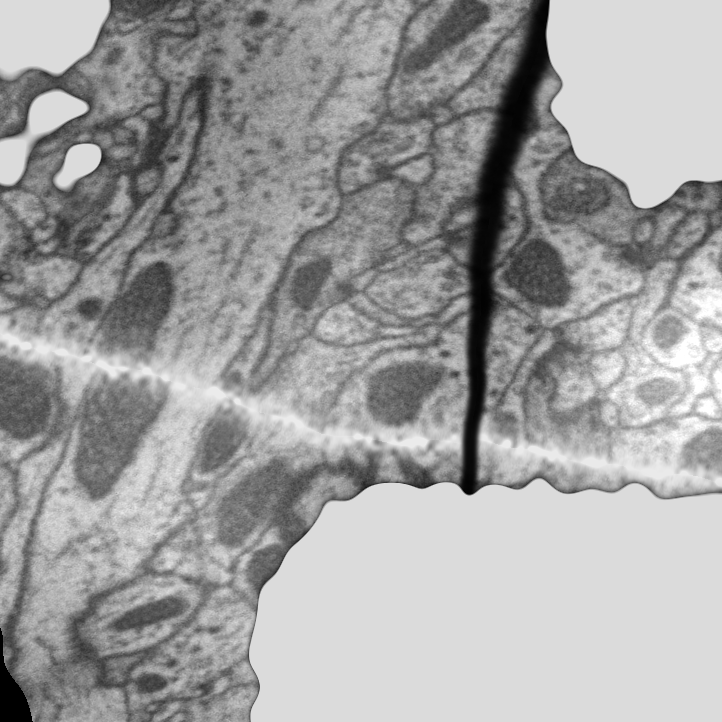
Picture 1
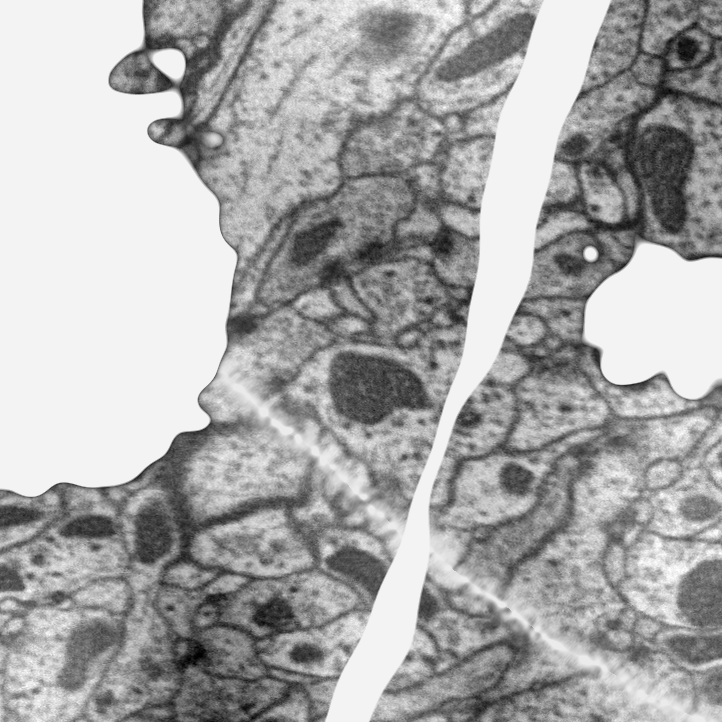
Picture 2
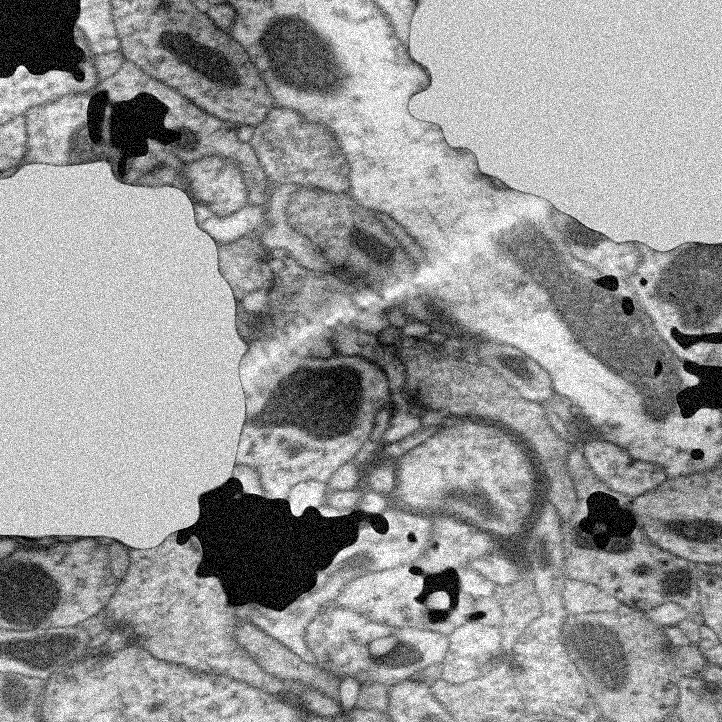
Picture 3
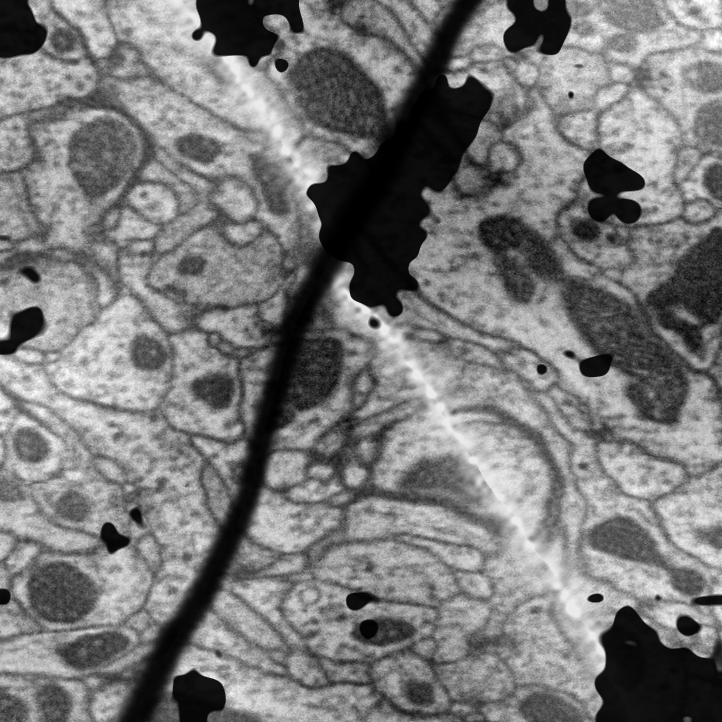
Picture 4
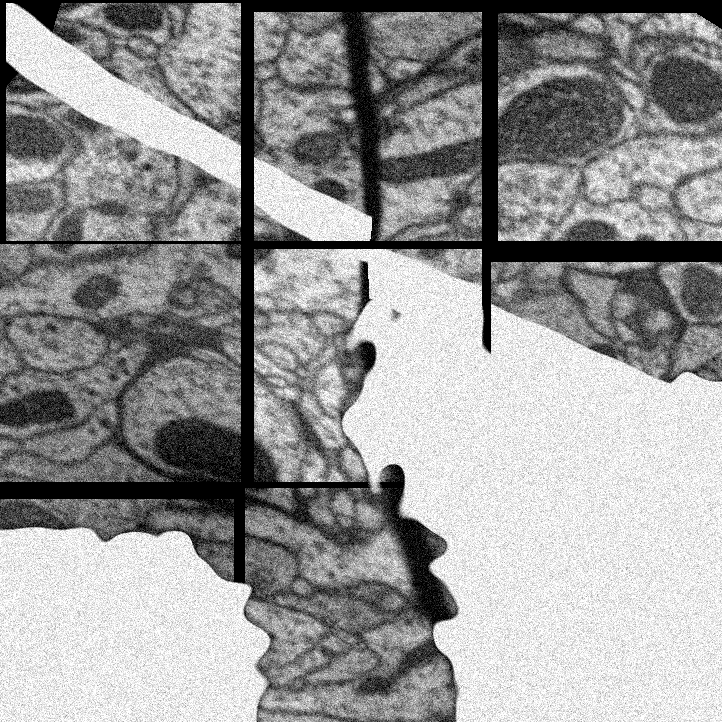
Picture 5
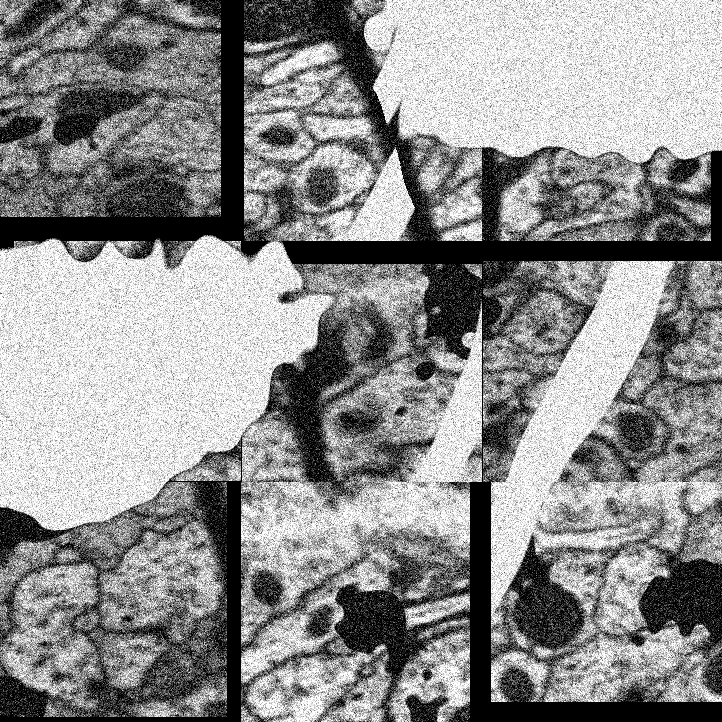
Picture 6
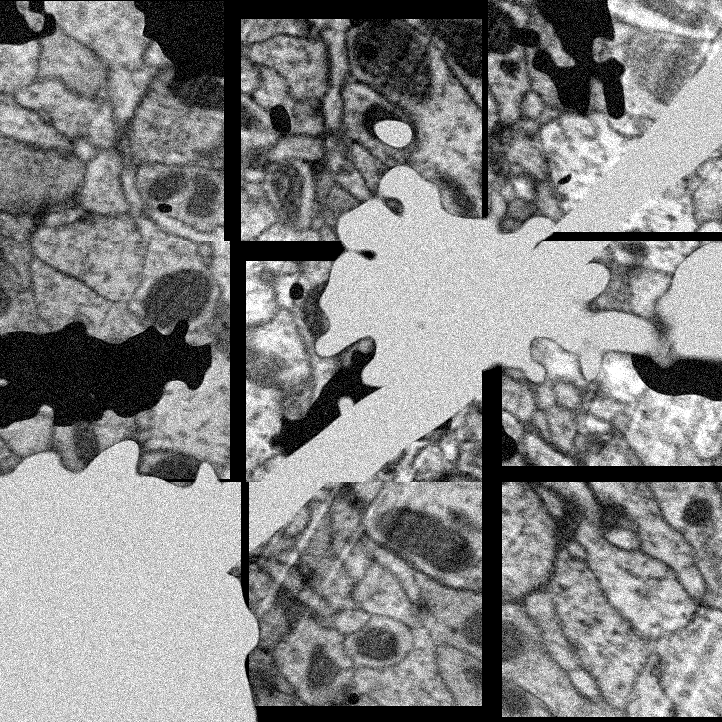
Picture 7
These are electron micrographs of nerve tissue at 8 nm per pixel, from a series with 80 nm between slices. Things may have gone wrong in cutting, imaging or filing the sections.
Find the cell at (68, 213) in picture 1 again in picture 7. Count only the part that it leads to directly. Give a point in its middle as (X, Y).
(718, 184)

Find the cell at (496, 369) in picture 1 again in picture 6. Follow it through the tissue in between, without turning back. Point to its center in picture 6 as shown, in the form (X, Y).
(553, 611)

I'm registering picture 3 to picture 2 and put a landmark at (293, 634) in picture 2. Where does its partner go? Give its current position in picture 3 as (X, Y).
(412, 635)

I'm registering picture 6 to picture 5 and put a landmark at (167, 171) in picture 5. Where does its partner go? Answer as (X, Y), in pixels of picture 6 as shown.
(297, 485)

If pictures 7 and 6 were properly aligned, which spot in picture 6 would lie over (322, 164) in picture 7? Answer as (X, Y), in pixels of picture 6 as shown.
(640, 205)

